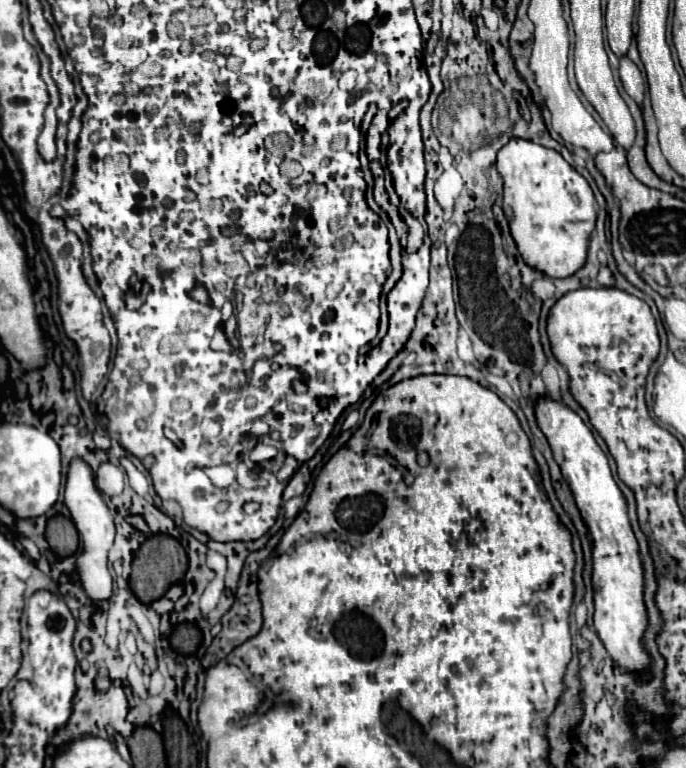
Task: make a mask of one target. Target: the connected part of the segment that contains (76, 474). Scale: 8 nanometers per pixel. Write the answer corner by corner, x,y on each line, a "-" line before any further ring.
75,458
69,468
69,488
65,486
65,504
71,512
71,518
79,530
81,538
83,538
83,552
75,560
75,570
79,574
81,588
85,590
89,600
95,600
95,602
111,600
113,598
113,578
107,568
107,552
113,546
115,522
113,522
113,514
109,512
107,504
103,502
101,492
95,486
91,468
79,458

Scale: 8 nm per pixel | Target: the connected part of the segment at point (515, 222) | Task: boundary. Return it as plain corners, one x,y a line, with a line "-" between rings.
511,138
497,154
497,172
503,178
503,202
511,208
511,236
527,266
549,278
569,278
587,260
589,238
595,228
595,196
589,182
571,168
559,152

